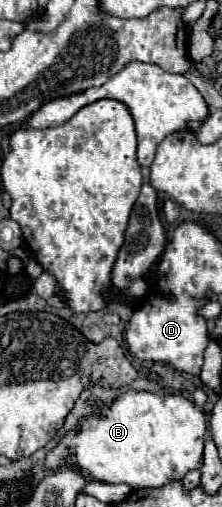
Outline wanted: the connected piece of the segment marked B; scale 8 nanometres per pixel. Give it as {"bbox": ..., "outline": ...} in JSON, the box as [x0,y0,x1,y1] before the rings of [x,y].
{"bbox":[44,391,206,489],"outline":[[[128,391],[112,401],[112,407],[100,409],[98,415],[88,415],[80,419],[80,431],[68,433],[62,443],[52,449],[44,461],[48,469],[56,469],[62,459],[70,455],[74,449],[74,463],[86,471],[92,479],[102,483],[126,483],[132,489],[146,489],[146,487],[164,487],[172,481],[180,481],[188,471],[202,467],[202,453],[206,443],[206,419],[200,407],[194,401],[182,395],[156,395],[150,391]]]}

